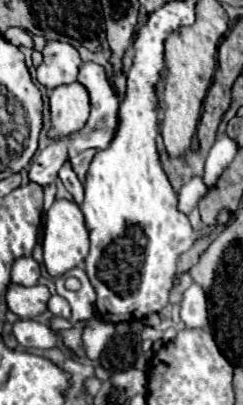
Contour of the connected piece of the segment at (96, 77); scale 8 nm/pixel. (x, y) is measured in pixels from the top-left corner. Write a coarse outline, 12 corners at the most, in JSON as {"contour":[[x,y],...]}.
{"contour":[[83,63],[79,83],[91,97],[87,127],[69,143],[69,157],[105,149],[117,133],[119,97],[105,67]]}

